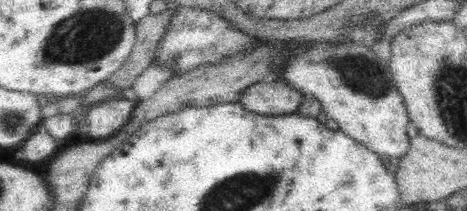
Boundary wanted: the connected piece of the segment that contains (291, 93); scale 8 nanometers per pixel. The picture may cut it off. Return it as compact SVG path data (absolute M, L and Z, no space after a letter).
M284 80L263 81L246 88L238 102L262 116L282 116L297 112L306 96L294 91Z

